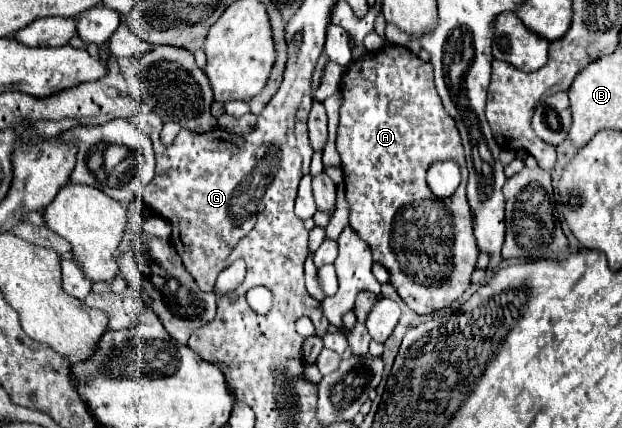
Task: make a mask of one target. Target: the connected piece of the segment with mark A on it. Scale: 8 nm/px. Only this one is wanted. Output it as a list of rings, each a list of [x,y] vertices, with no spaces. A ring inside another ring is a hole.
[[[386,47],[378,53],[368,53],[366,59],[350,65],[340,81],[340,89],[344,101],[336,147],[342,157],[350,227],[368,243],[374,261],[390,271],[390,285],[414,313],[426,317],[450,309],[450,305],[472,285],[470,277],[476,271],[480,251],[478,243],[474,243],[470,205],[466,203],[468,171],[460,133],[436,93],[432,65],[412,55],[406,47]],[[438,161],[454,161],[462,171],[462,181],[450,197],[436,197],[426,183],[428,169]]]

